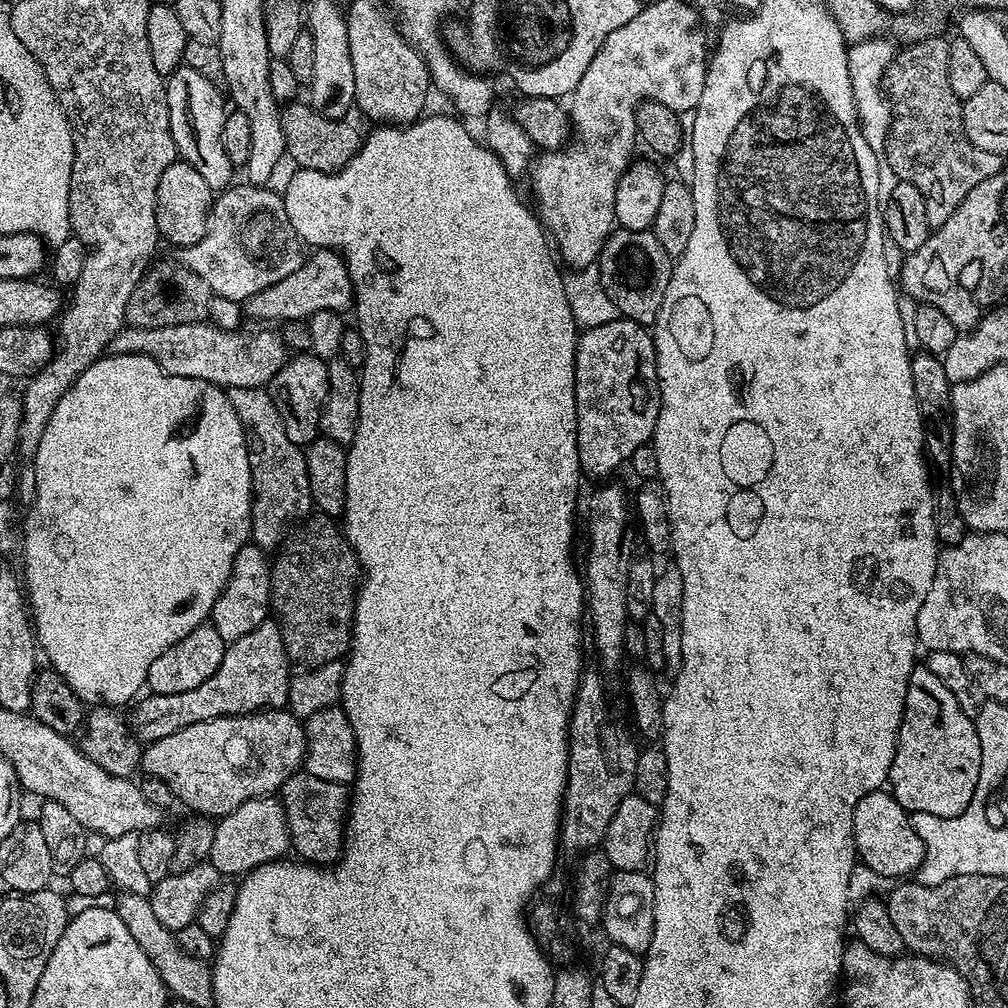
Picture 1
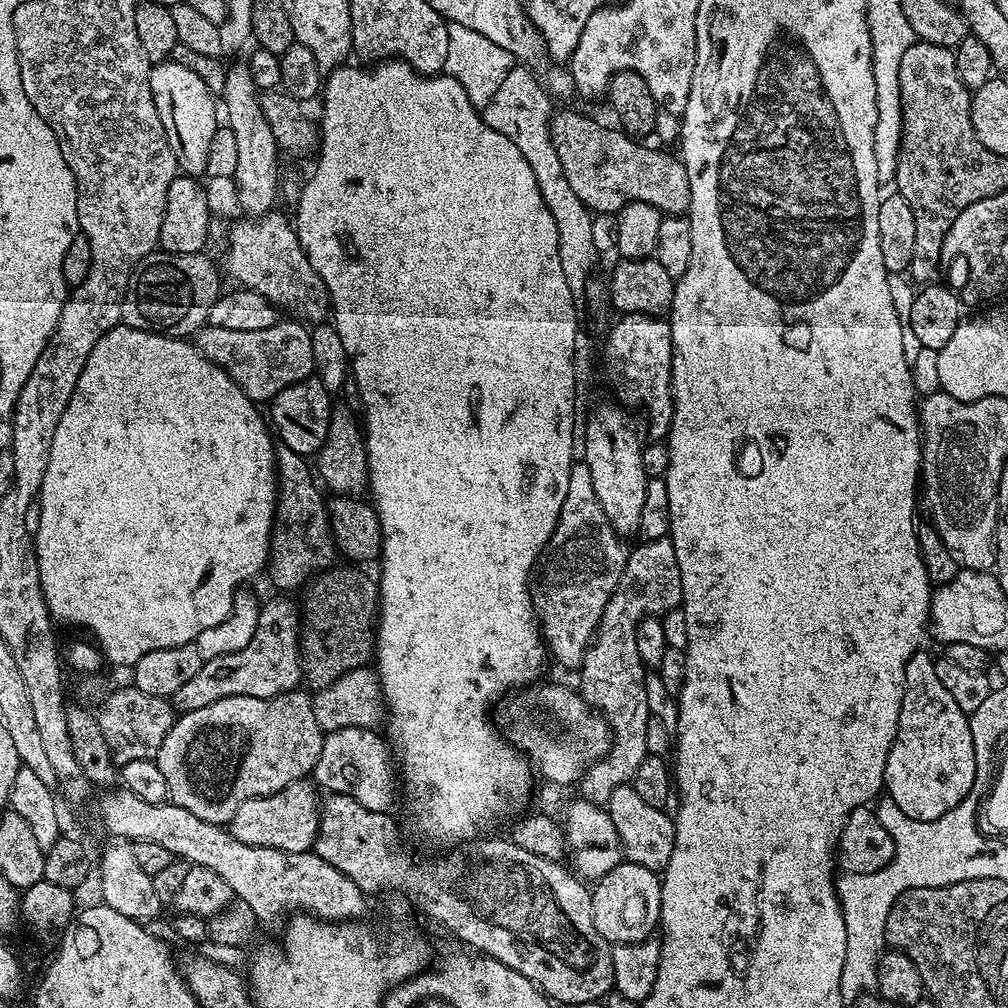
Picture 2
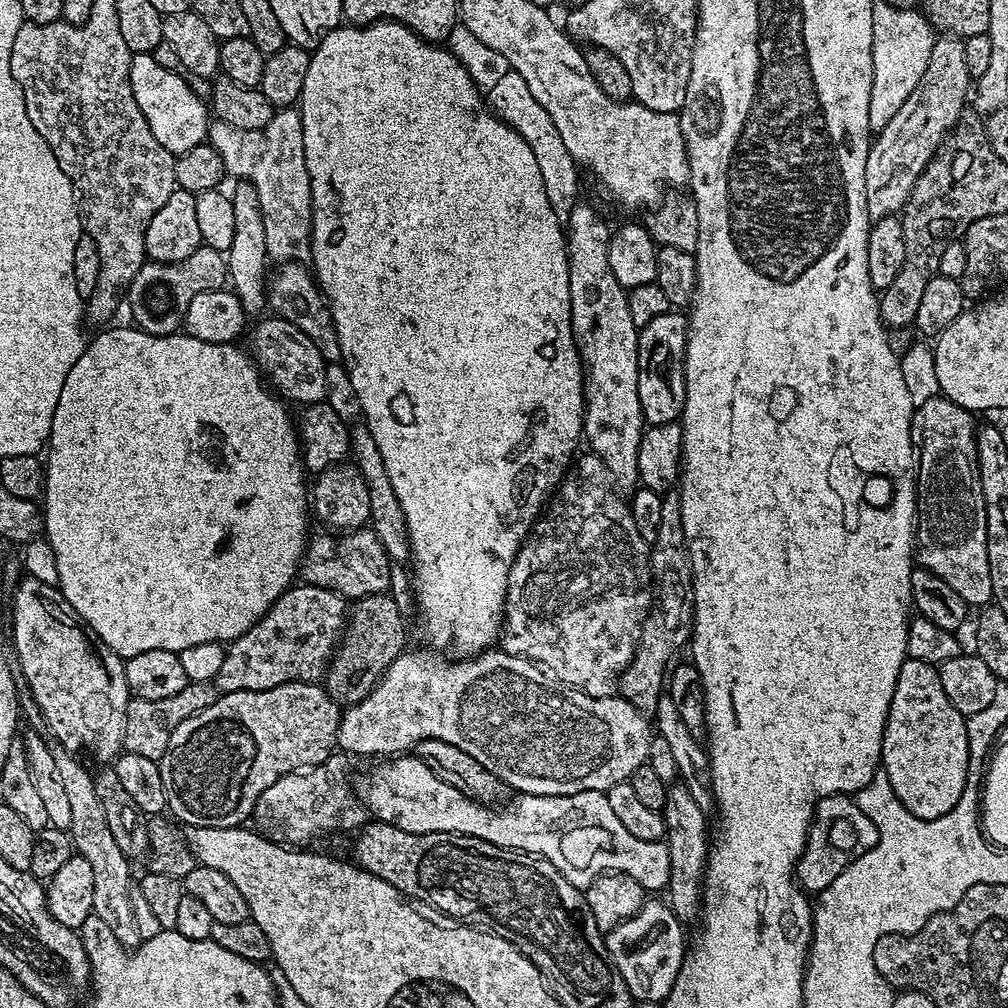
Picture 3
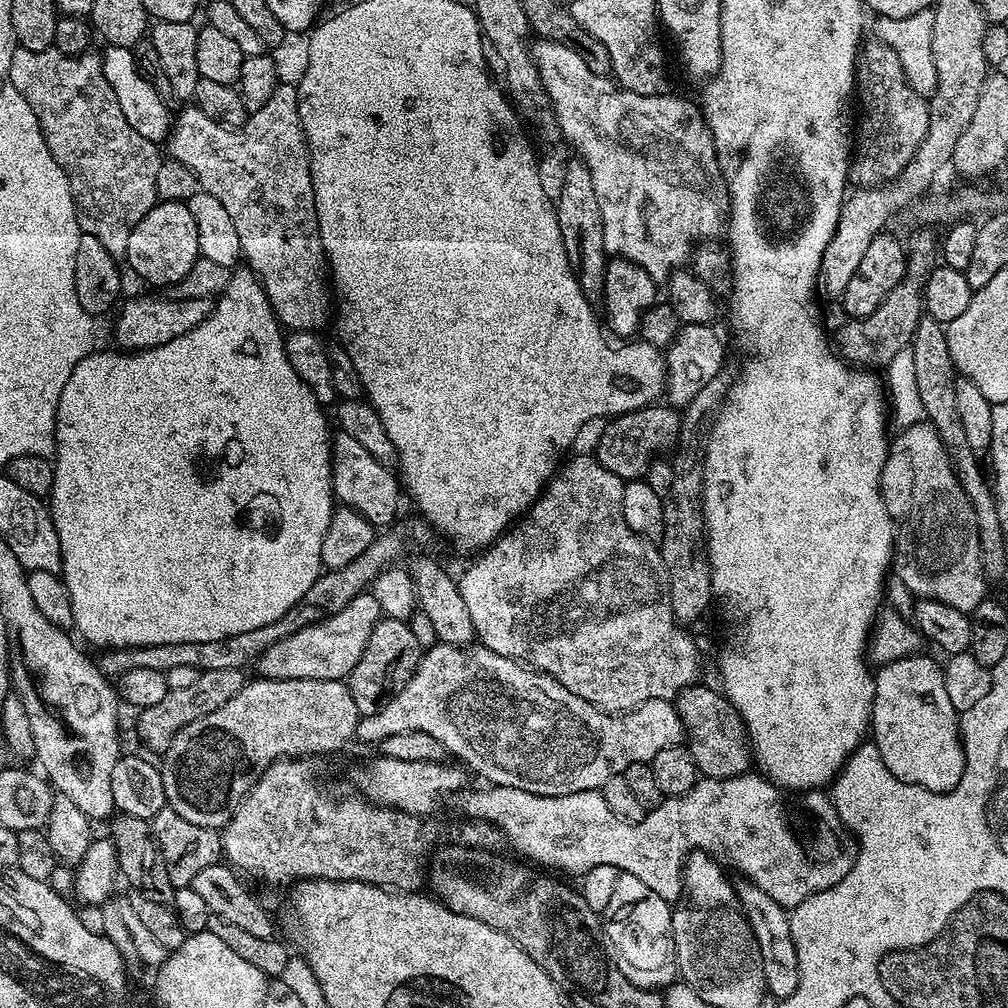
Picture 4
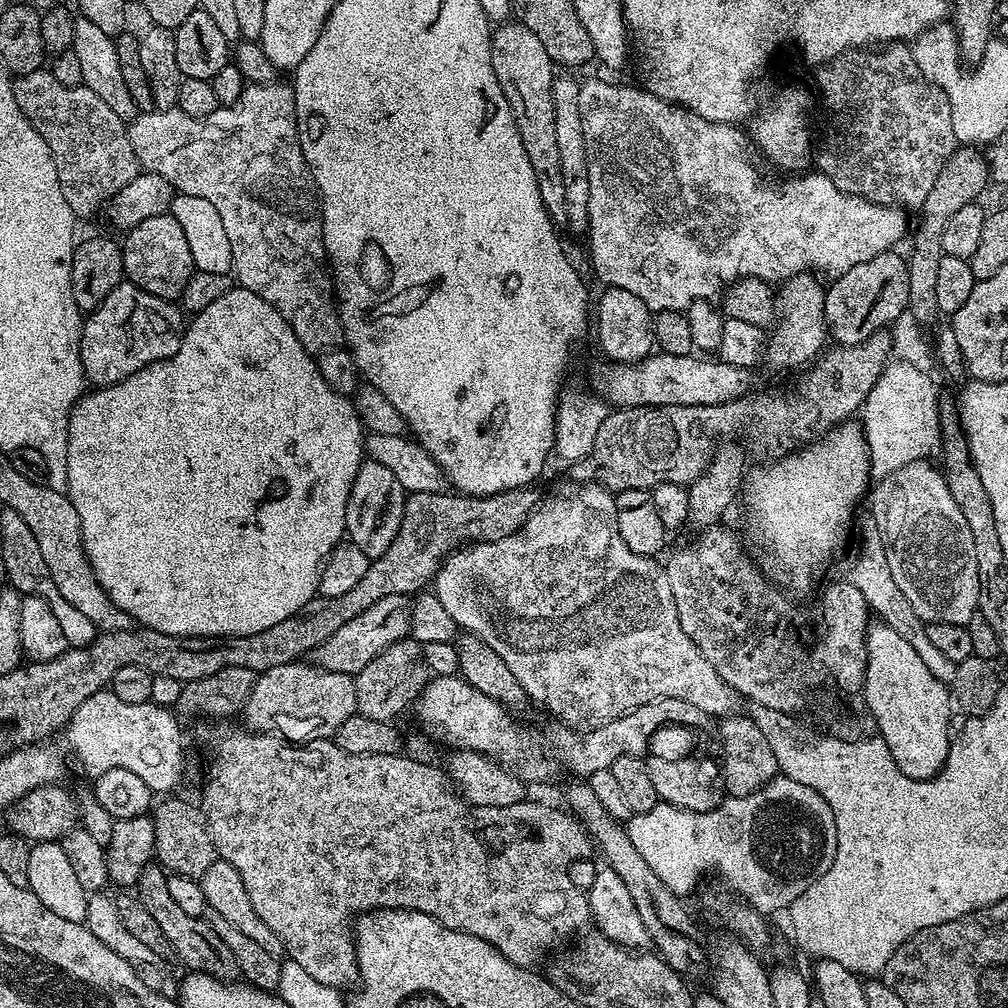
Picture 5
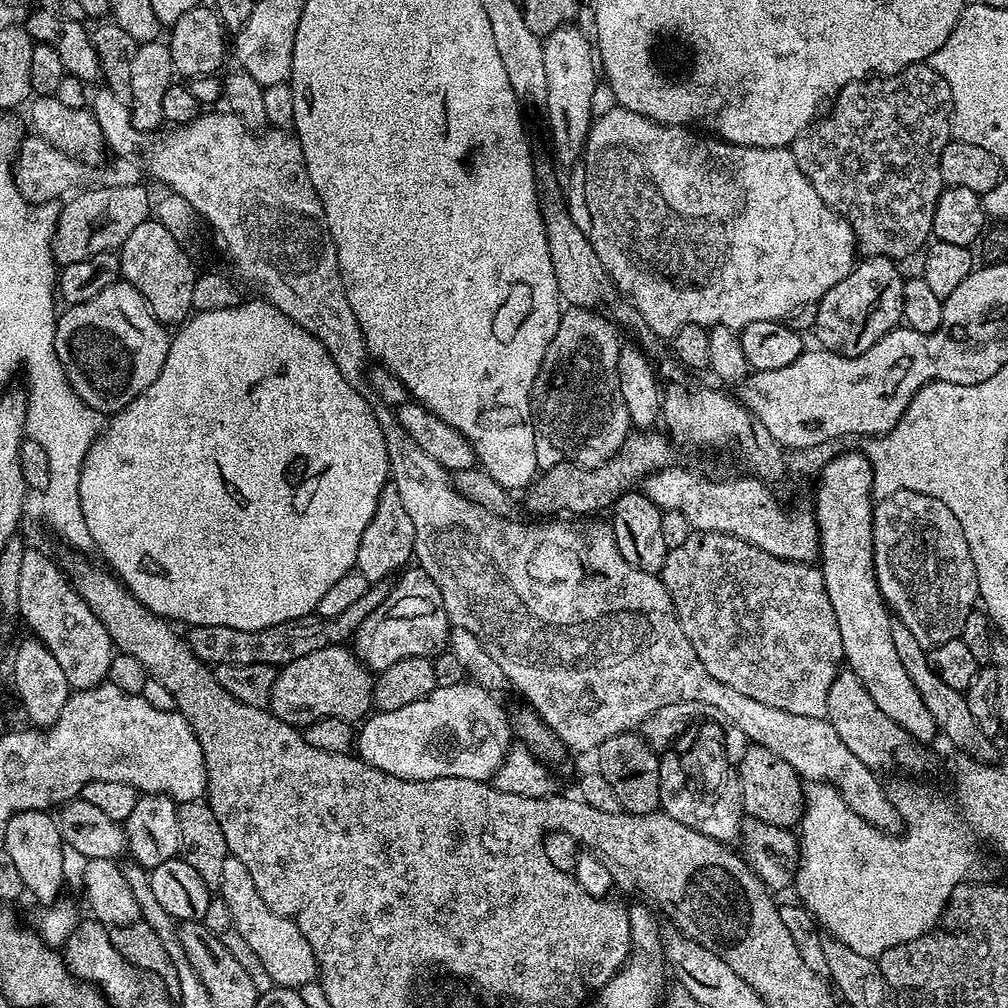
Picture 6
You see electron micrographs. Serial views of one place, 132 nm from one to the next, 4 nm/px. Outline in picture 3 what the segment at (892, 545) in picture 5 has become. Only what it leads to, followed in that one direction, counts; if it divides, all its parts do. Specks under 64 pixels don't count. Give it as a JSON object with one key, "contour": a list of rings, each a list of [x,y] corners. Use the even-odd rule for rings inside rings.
{"contour":[[[942,394],[915,405],[912,413],[912,442],[918,449],[918,467],[915,469],[916,527],[914,529],[914,556],[919,567],[938,574],[970,606],[984,606],[992,600],[990,586],[990,558],[986,558],[986,498],[978,474],[976,430],[978,420],[973,413]]]}

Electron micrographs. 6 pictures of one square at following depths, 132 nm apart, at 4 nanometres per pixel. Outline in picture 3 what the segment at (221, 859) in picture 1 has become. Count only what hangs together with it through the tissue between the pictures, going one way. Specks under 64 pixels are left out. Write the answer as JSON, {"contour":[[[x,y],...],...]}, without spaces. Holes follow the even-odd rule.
{"contour":[[[333,754],[312,768],[291,772],[274,786],[266,786],[256,803],[255,827],[269,840],[288,846],[304,846],[307,840],[316,840],[339,828],[359,830],[369,823],[370,813],[356,795],[353,781],[348,781],[348,760],[344,754]]]}

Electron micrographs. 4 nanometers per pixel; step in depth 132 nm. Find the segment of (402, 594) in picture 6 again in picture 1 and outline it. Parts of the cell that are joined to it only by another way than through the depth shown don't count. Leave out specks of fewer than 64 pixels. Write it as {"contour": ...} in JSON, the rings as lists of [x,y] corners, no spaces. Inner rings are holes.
{"contour":[[[275,619],[264,620],[258,630],[250,630],[250,634],[231,641],[225,647],[222,666],[218,666],[218,670],[214,670],[202,686],[194,686],[194,690],[186,690],[182,694],[145,695],[130,715],[132,733],[141,742],[151,742],[166,738],[166,734],[174,734],[174,730],[186,730],[186,726],[194,726],[194,722],[284,708],[292,681],[288,667],[290,661],[280,627]]]}

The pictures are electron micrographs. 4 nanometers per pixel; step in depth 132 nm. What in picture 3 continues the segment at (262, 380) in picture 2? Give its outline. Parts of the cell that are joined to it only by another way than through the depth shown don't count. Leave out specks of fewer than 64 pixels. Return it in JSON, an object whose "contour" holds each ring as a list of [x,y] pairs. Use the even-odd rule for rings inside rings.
{"contour":[[[282,318],[271,319],[262,321],[252,332],[250,355],[256,367],[285,401],[297,400],[300,406],[321,403],[326,397],[328,364],[322,354],[318,354],[318,346],[314,346],[314,342],[306,338],[306,334],[298,330],[298,326]]]}

